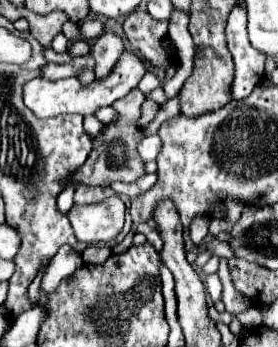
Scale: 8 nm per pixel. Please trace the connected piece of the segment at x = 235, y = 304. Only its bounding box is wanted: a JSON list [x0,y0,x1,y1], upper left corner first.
[217,258,252,314]

